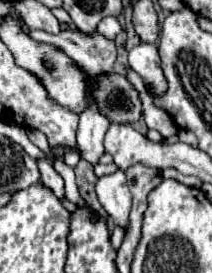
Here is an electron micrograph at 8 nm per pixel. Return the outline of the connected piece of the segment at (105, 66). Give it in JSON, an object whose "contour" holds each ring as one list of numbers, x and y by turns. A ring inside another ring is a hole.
{"contour":[[23,22,23,28,39,42,49,42,59,46,67,56,73,58,73,62,79,62,87,74,105,74,107,70,113,70,113,62,117,56,115,42,105,38,99,32,83,34,77,28,65,28,59,34,45,34,41,30,29,30]]}

